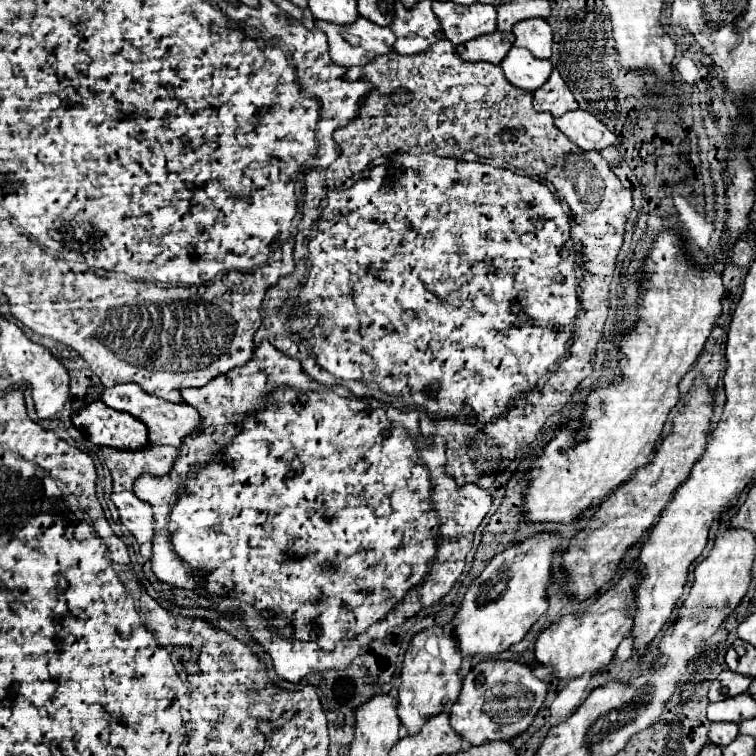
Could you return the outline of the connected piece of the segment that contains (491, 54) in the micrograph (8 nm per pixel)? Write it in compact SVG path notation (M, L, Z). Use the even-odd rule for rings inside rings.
M495 31L491 35L481 35L479 39L471 39L463 45L459 45L457 49L459 49L461 59L473 61L473 63L487 61L487 63L499 65L503 61L503 57L507 55L507 51L511 49L513 39L515 39L513 33Z

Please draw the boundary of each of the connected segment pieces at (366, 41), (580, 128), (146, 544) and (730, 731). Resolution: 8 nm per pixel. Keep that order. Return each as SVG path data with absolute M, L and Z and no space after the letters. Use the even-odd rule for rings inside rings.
M359 17L353 27L339 27L323 21L317 21L317 27L327 35L331 59L339 67L365 67L375 57L393 53L395 33L363 17Z
M575 109L571 113L557 117L555 125L583 151L591 151L591 149L601 151L617 143L617 135L609 131L607 125L599 121L593 113L583 111L583 109Z
M123 491L123 493L113 493L111 501L119 509L119 519L121 523L129 529L129 533L137 539L141 547L143 559L151 559L151 547L153 547L153 509L147 507L145 501L141 501L135 493Z
M711 723L709 741L719 747L727 747L731 741L737 739L737 735L739 735L739 725L735 723Z

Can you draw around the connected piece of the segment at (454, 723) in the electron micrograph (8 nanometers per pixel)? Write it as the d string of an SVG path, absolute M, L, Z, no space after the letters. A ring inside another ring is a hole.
M499 659L481 661L479 665L475 665L467 673L467 677L463 681L461 695L459 695L457 703L451 707L451 713L449 713L451 727L455 731L459 731L459 735L469 739L471 745L483 743L487 739L511 739L511 737L517 737L523 731L527 731L527 727L531 725L533 717L541 709L541 705L545 701L545 695L547 695L547 683L533 675L533 667L531 665L519 663L519 661L499 661Z

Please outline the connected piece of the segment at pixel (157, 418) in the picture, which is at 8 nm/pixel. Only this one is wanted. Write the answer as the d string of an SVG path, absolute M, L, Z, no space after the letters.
M123 383L123 385L115 385L111 389L105 389L101 399L107 407L111 407L115 411L125 411L125 413L141 419L149 429L149 441L153 445L173 445L179 449L187 435L201 431L201 415L197 413L195 407L189 407L187 403L171 403L171 401L159 399L159 397L153 397L149 393L143 393L141 387L135 383Z

